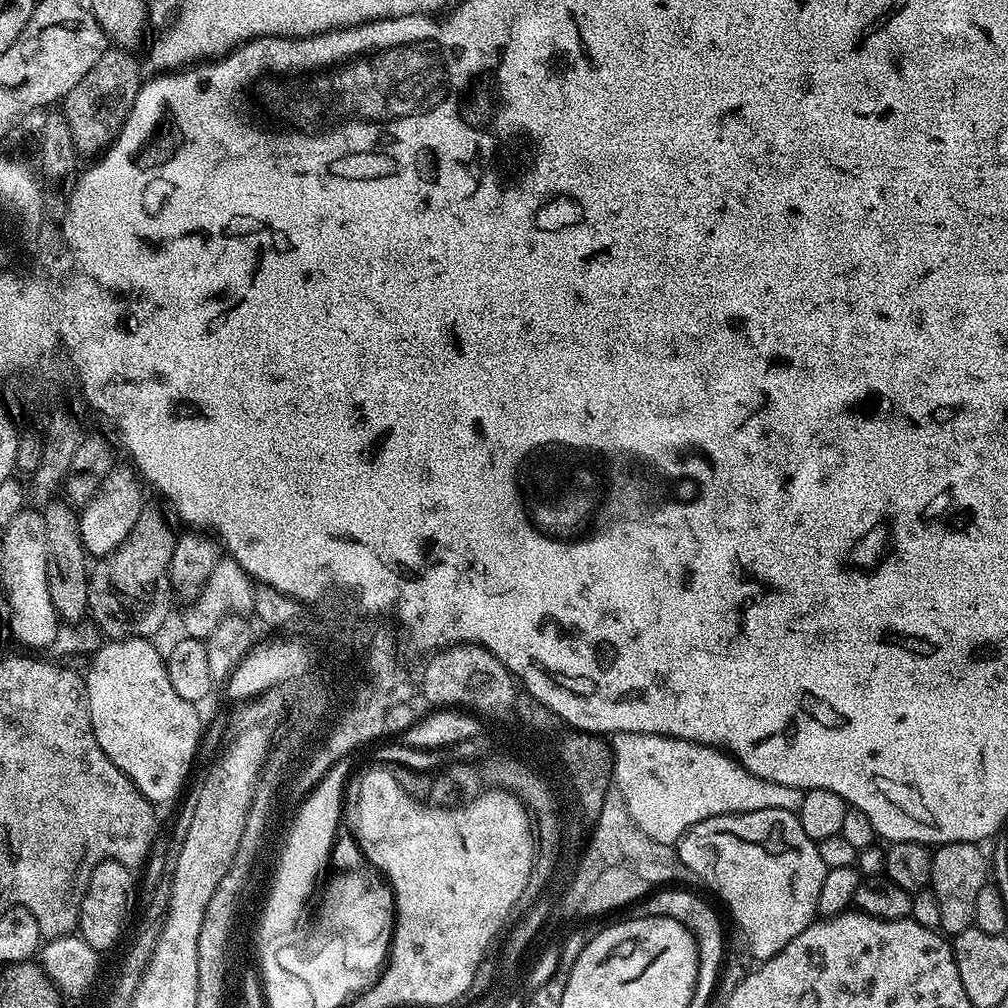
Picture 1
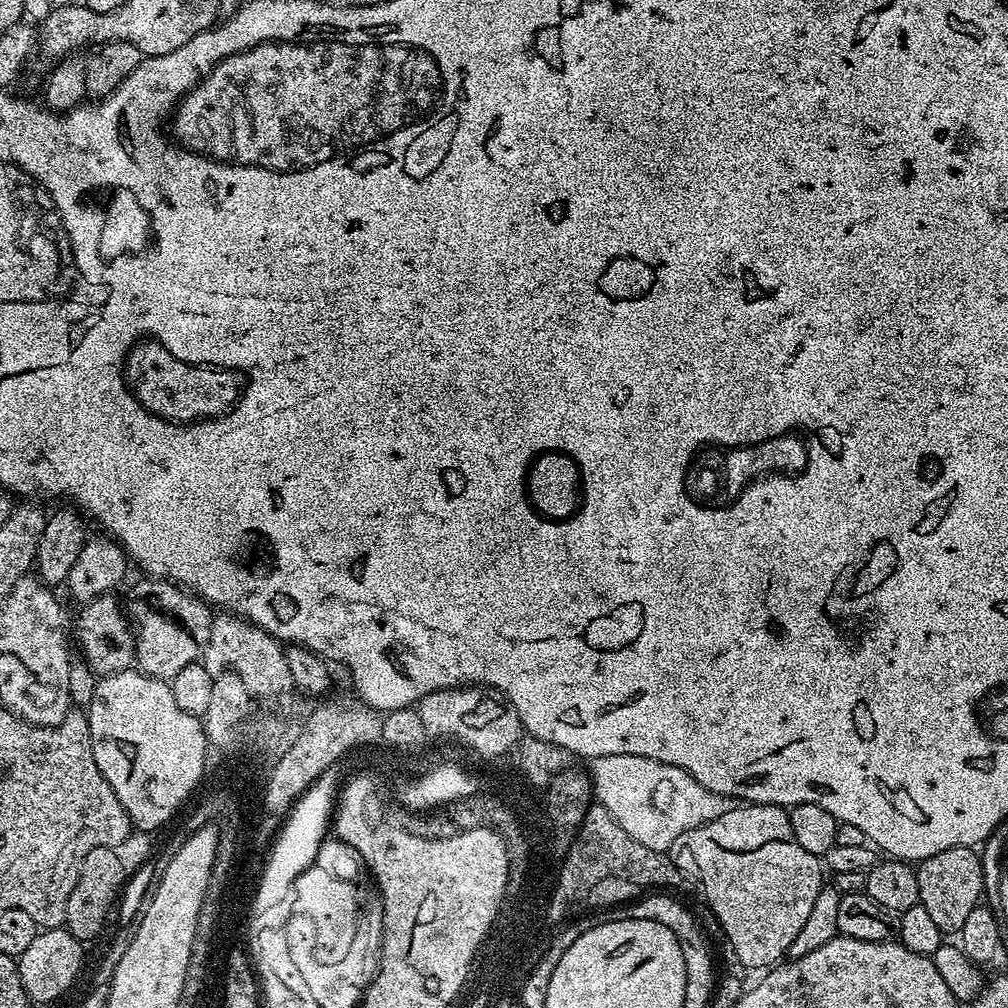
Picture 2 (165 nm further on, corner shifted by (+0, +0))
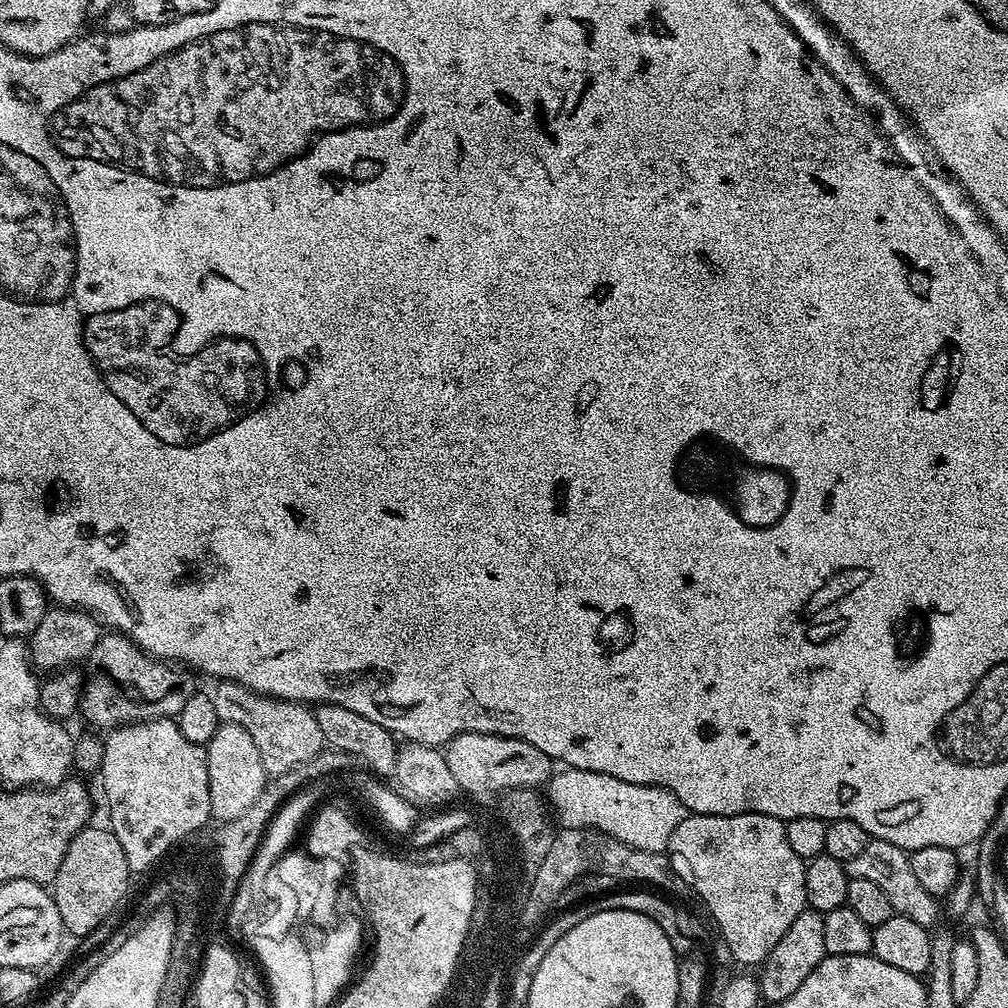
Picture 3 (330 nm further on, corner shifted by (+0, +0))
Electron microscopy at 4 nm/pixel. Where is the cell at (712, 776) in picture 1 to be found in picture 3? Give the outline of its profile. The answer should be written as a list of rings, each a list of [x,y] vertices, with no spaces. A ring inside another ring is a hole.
[[[567,766],[553,771],[546,785],[547,803],[566,828],[595,828],[631,848],[647,852],[668,852],[668,843],[678,830],[686,809],[674,794],[653,784],[622,782],[610,774],[578,770]]]

